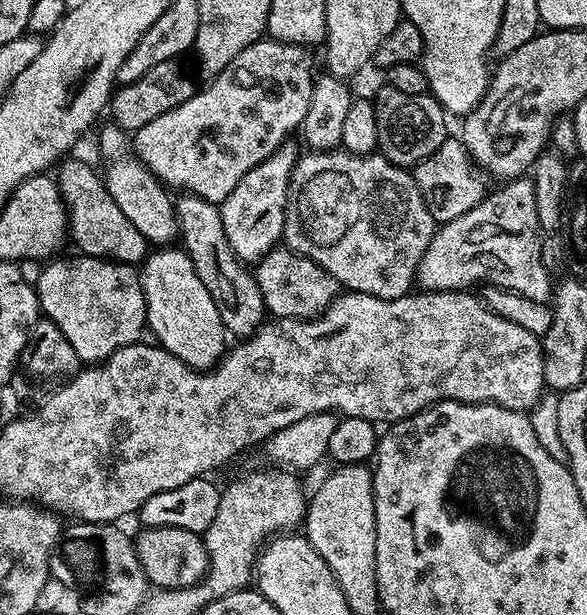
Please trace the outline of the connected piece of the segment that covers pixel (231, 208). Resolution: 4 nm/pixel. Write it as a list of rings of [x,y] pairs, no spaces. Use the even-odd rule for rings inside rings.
[[[294,142],[281,144],[271,156],[260,162],[260,166],[248,170],[248,174],[236,182],[236,190],[232,190],[232,194],[228,194],[228,198],[221,202],[224,234],[228,234],[232,250],[247,266],[257,265],[282,240],[288,186],[294,168],[298,165],[299,155],[300,149]]]

